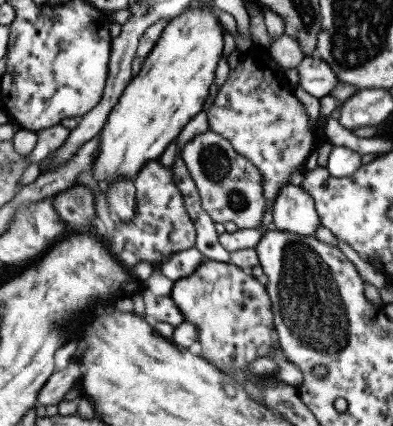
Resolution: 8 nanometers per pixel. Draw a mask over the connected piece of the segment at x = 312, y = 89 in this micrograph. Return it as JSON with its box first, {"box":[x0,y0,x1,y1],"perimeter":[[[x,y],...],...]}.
{"box":[295,54,339,99],"perimeter":[[[316,54],[304,56],[295,69],[298,76],[297,85],[317,99],[329,96],[331,89],[339,83],[335,72]]]}

